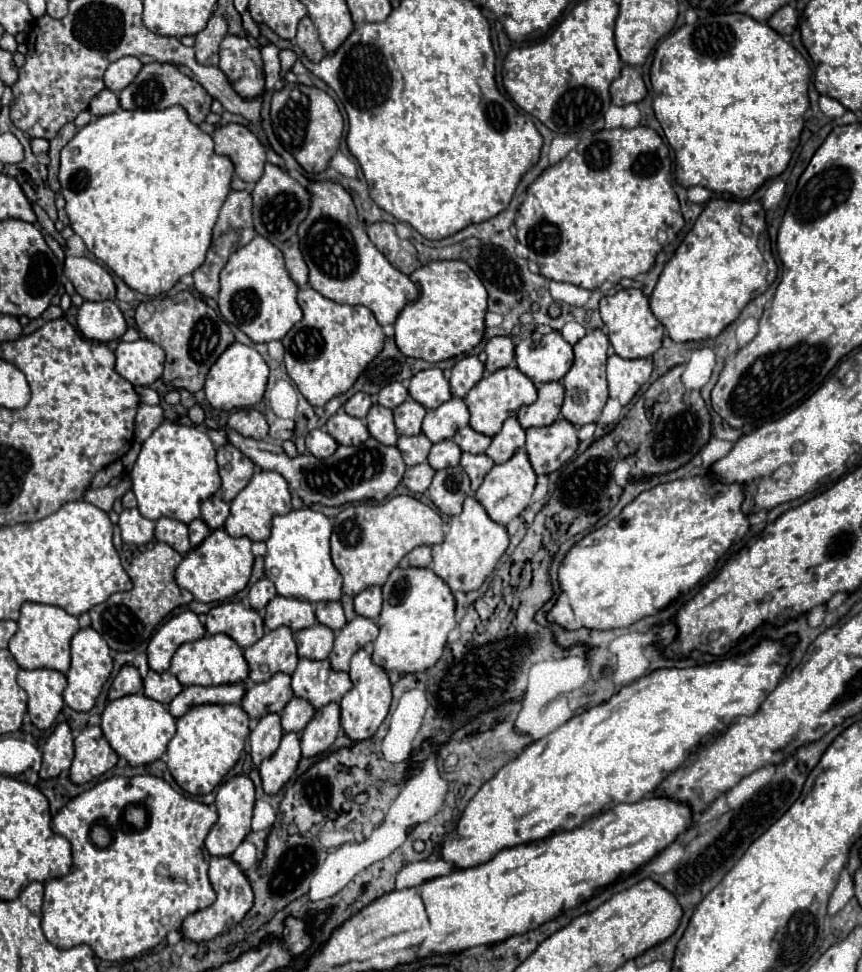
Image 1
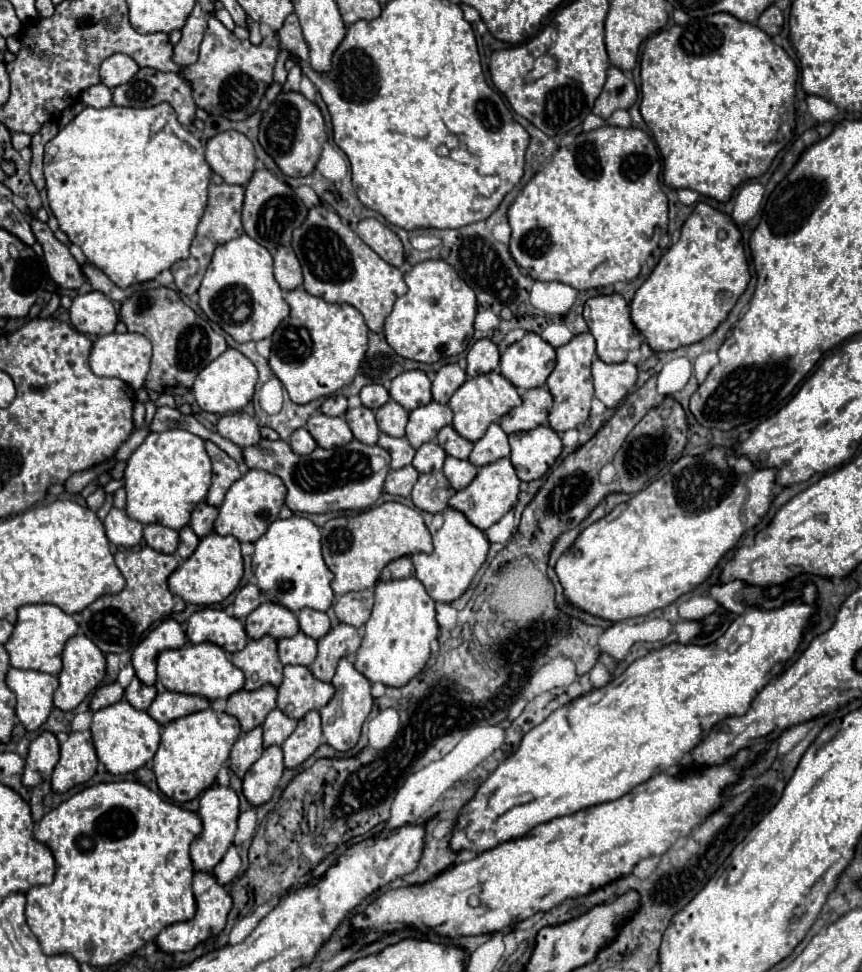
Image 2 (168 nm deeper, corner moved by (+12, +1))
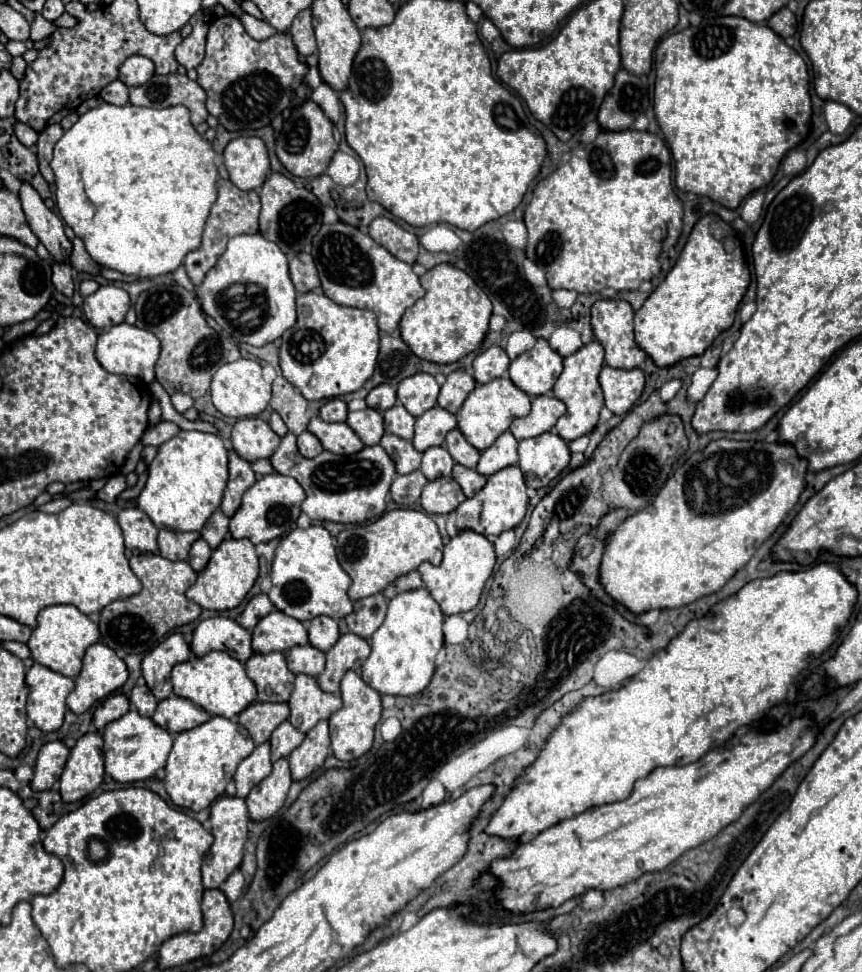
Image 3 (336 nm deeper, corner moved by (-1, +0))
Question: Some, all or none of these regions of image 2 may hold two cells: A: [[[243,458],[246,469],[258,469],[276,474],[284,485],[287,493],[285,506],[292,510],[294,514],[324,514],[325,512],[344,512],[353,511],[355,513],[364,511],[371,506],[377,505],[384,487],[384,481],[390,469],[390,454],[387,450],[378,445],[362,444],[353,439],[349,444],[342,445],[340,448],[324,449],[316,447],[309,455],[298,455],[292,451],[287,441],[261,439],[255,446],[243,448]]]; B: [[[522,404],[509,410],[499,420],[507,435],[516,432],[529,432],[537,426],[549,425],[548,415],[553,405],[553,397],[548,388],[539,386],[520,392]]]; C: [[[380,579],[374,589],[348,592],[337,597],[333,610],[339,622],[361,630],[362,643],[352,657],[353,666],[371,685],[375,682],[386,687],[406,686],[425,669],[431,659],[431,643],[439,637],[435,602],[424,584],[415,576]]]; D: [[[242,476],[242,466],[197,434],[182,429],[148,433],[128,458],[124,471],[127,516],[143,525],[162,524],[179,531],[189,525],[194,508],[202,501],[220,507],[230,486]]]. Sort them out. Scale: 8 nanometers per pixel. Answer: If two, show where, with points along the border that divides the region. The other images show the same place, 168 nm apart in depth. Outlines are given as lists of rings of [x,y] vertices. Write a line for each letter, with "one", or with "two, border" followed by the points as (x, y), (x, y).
A: one
B: one
C: two, border (374, 589), (374, 601), (371, 612), (361, 630)
D: two, border (205, 441), (204, 447), (211, 463), (210, 485), (205, 500)

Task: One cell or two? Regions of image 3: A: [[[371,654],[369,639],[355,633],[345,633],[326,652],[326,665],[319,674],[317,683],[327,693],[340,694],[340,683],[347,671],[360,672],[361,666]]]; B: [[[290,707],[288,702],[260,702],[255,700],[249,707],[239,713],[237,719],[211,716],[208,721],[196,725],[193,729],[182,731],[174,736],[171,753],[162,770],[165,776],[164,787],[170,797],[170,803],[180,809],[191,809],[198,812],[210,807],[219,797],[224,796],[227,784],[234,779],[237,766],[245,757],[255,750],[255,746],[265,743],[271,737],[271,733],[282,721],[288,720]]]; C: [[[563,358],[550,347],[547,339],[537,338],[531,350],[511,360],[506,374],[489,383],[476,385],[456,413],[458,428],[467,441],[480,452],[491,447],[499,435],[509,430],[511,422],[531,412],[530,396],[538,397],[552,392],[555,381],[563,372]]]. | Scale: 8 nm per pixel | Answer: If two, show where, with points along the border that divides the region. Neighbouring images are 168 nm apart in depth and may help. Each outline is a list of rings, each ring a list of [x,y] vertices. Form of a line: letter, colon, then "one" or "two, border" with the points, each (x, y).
A: one
B: two, border (237, 719), (247, 732), (255, 745)
C: two, border (507, 373), (517, 385), (529, 396)

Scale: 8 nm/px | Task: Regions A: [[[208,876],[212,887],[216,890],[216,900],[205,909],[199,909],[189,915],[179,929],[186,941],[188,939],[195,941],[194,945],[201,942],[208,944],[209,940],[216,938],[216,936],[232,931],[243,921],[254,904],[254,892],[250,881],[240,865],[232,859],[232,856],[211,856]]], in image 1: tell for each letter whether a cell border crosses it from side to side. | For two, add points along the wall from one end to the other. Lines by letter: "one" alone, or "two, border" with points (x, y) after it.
A: one

